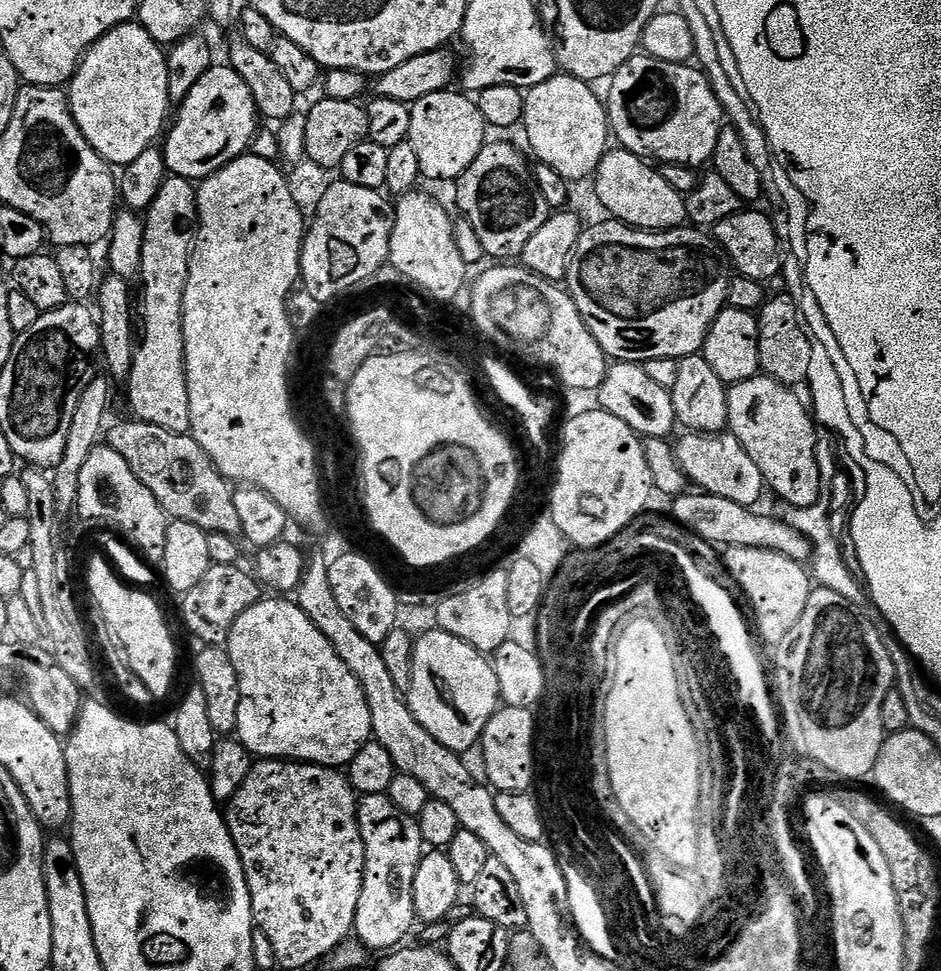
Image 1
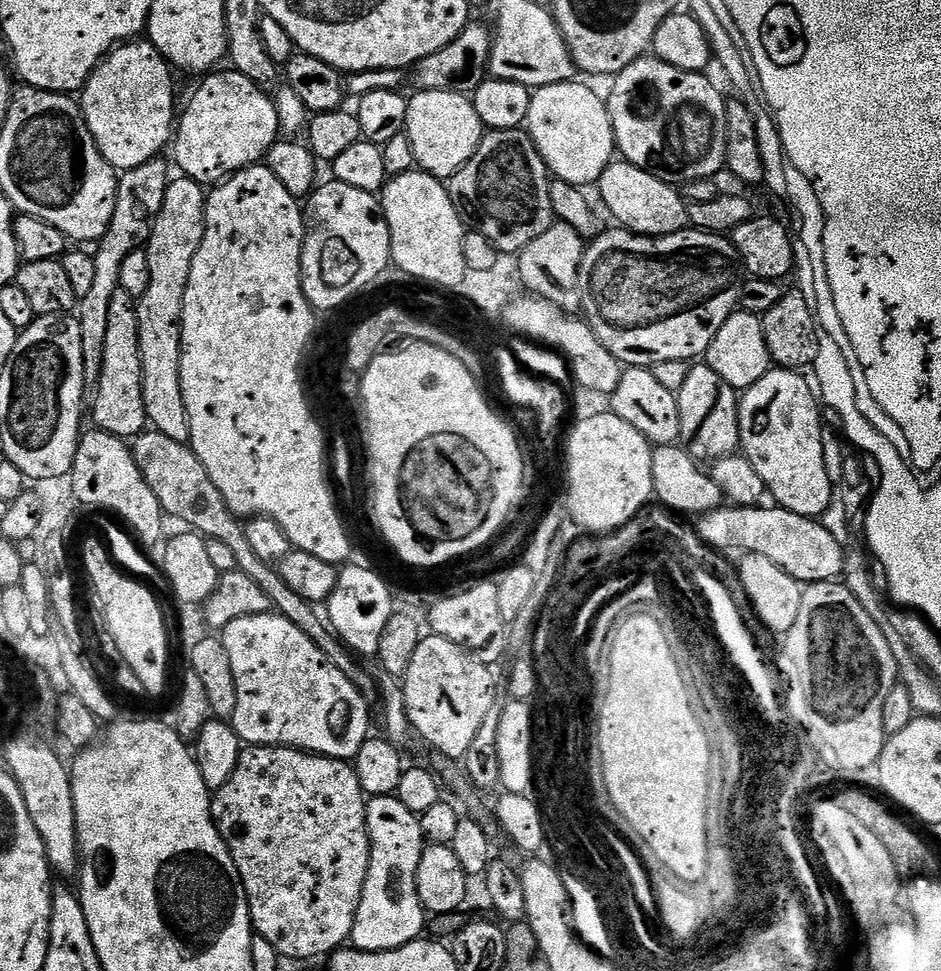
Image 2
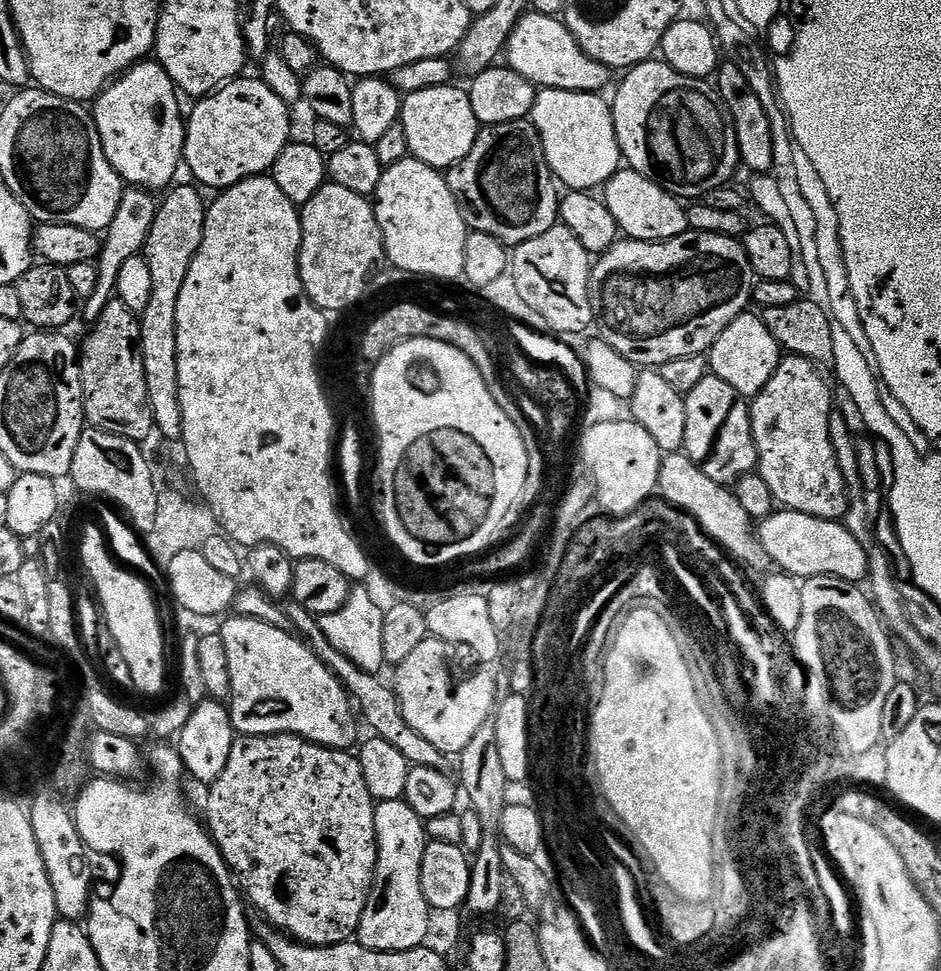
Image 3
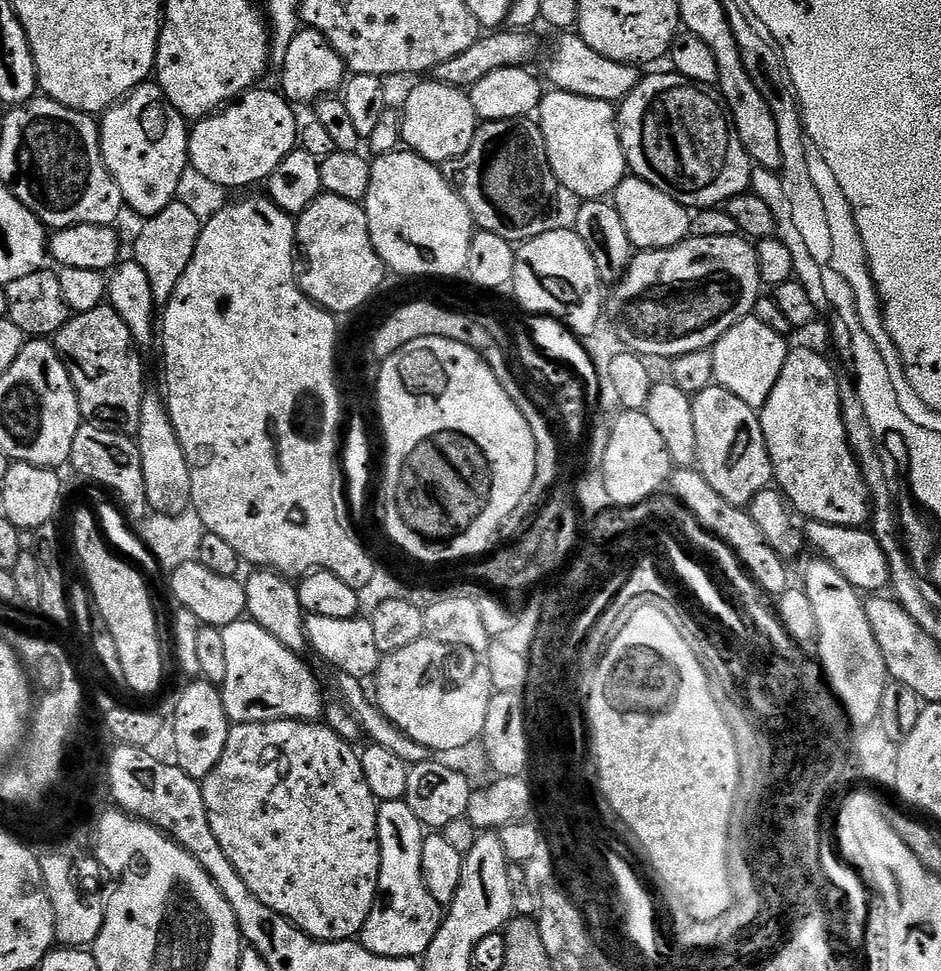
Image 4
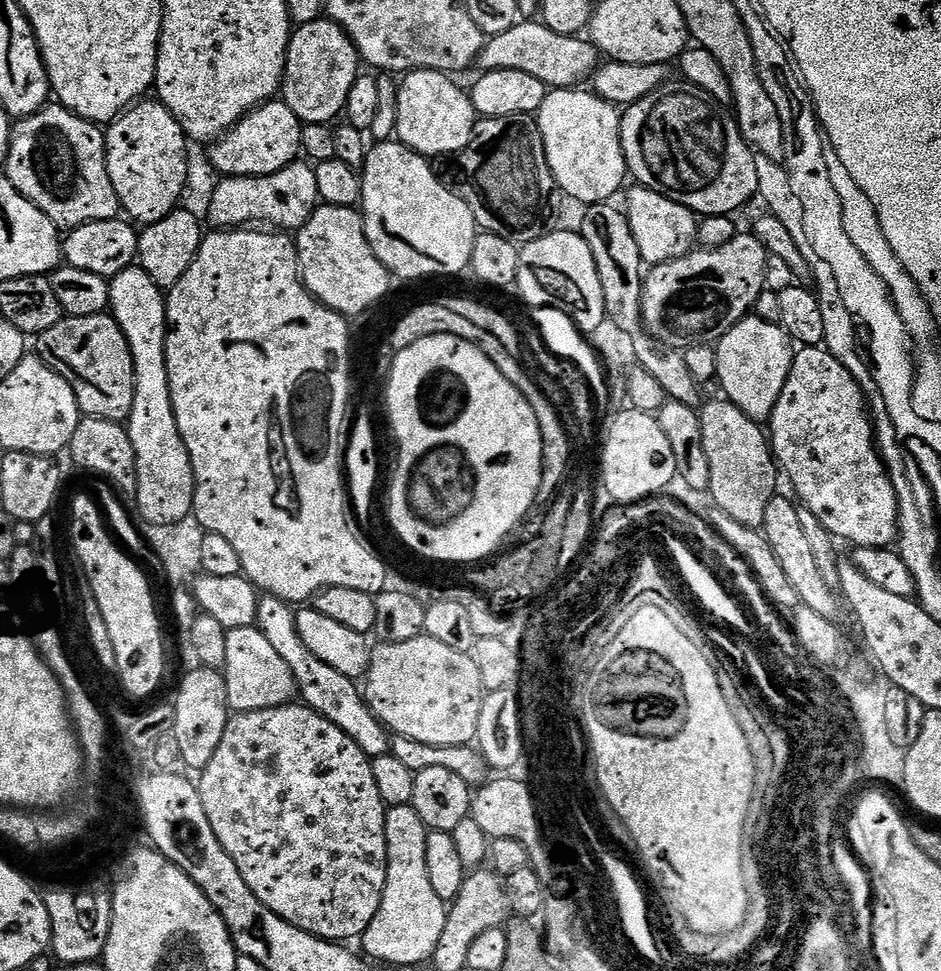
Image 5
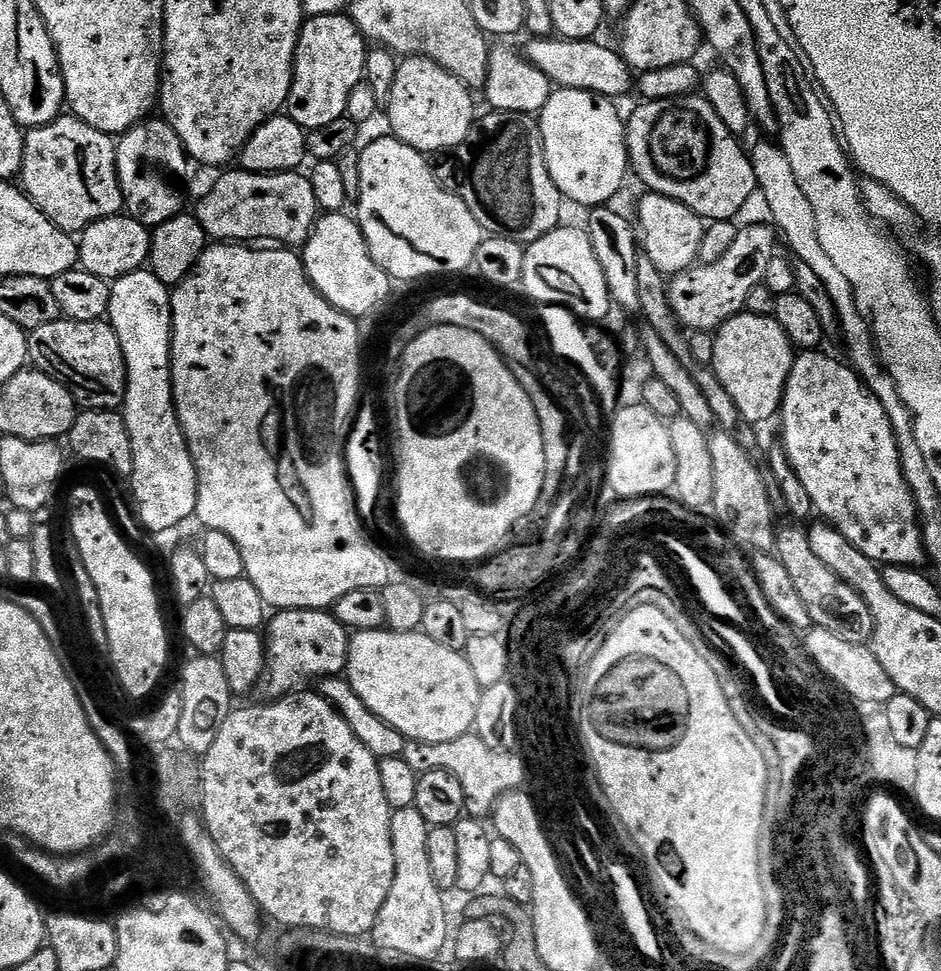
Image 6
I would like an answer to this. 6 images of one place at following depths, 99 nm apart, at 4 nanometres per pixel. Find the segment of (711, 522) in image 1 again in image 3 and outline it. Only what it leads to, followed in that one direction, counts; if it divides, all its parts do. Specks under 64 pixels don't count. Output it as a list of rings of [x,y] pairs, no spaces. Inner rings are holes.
[[[776,510],[759,521],[756,533],[774,564],[785,575],[794,576],[798,580],[834,576],[860,584],[869,575],[869,561],[864,548],[841,521],[814,518],[801,512]]]

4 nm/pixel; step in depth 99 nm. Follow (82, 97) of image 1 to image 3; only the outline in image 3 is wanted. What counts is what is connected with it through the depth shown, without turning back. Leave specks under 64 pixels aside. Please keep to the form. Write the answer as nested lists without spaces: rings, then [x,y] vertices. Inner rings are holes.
[[[152,58],[141,60],[123,76],[117,76],[96,97],[91,113],[102,138],[102,150],[125,185],[155,190],[167,189],[173,183],[184,158],[186,116],[180,113],[179,99],[176,83]]]

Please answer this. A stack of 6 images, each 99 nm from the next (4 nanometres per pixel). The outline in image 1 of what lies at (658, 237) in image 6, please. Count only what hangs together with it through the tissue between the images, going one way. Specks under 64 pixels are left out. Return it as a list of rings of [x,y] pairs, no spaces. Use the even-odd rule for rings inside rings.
[[[623,150],[605,152],[602,162],[594,173],[596,196],[607,215],[621,224],[629,224],[650,232],[663,232],[669,228],[679,228],[685,223],[685,197],[666,182],[663,171],[656,172],[649,161]]]

